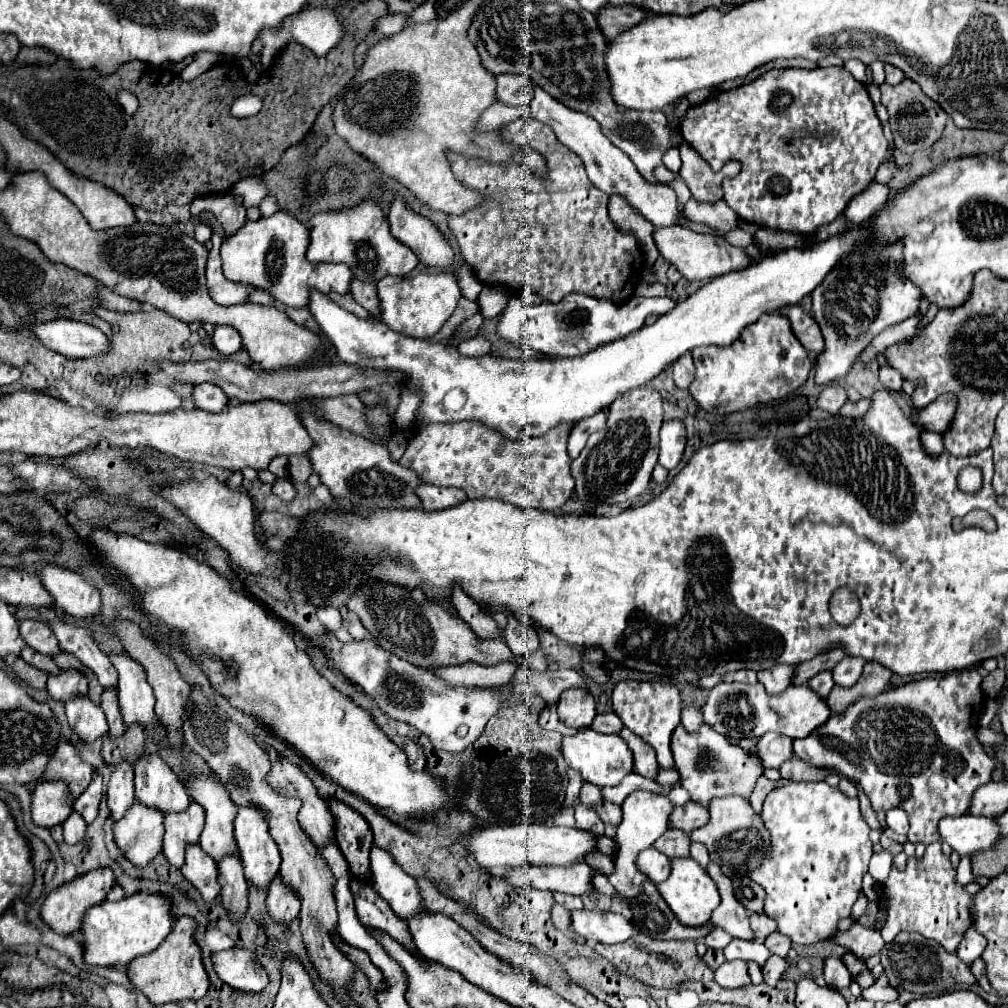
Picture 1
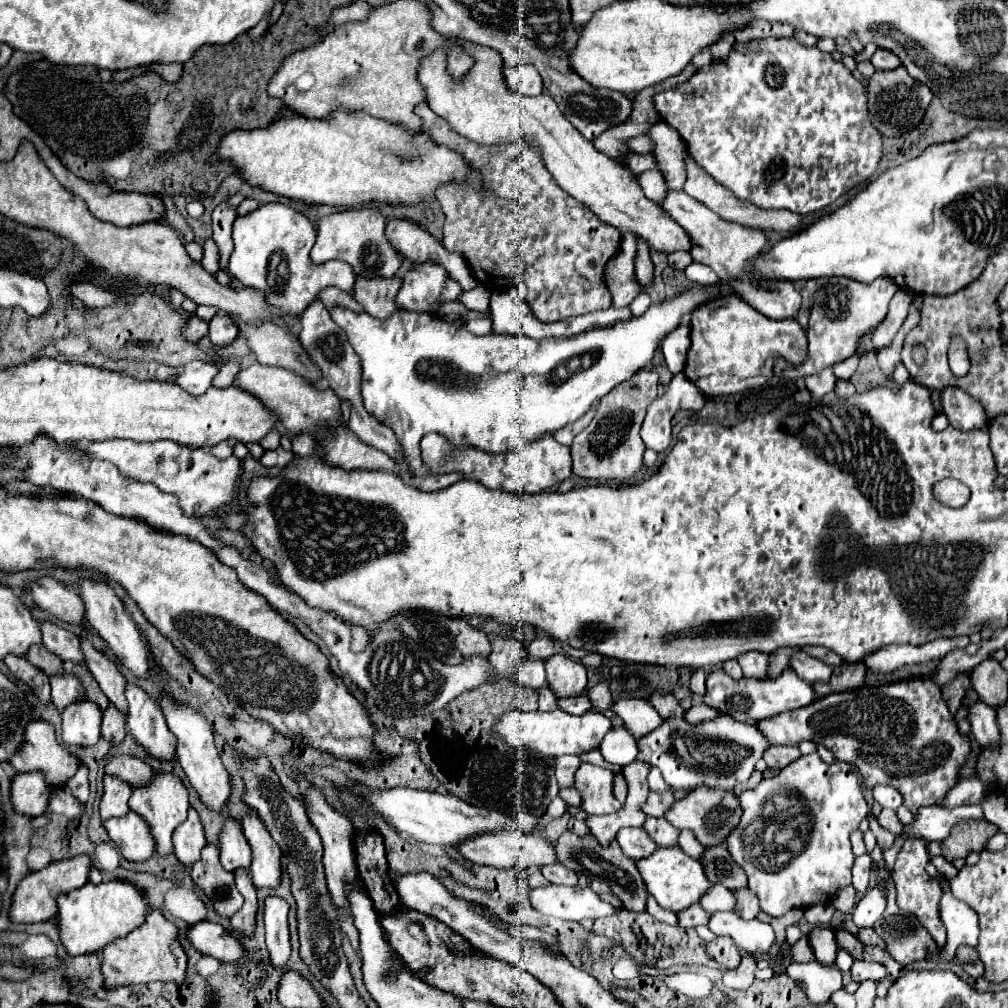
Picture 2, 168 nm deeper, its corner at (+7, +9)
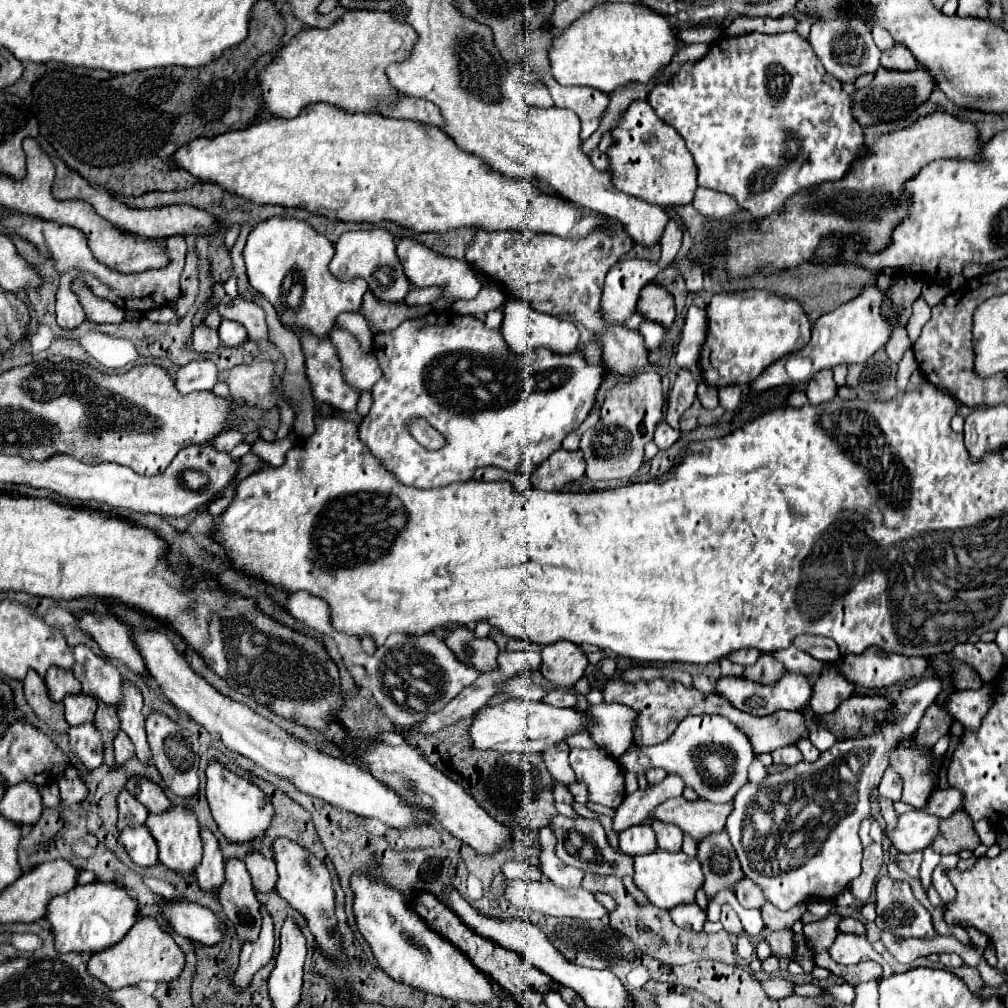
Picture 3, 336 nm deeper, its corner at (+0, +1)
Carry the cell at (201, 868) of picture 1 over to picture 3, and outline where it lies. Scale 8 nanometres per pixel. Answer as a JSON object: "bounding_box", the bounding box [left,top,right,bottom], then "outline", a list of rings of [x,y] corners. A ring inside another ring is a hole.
{"bounding_box":[215,858,261,940],"outline":[[[229,858],[225,862],[225,882],[215,892],[225,916],[237,928],[239,940],[255,940],[261,930],[261,904],[255,898],[243,860]]]}

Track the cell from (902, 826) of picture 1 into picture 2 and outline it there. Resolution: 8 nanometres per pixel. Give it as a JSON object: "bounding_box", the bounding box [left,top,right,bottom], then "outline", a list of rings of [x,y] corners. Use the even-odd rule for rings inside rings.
{"bounding_box":[874,786,902,810],"outline":[[[876,786],[874,790],[874,800],[882,806],[882,808],[892,808],[896,810],[902,804],[902,796],[898,790],[894,790],[892,786]]]}

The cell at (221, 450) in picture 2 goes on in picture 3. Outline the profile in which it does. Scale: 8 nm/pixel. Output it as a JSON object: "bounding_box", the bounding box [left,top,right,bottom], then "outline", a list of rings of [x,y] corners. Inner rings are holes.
{"bounding_box":[215,432,243,452],"outline":[[[223,432],[223,436],[219,436],[219,440],[215,442],[215,446],[219,448],[219,450],[223,450],[223,452],[231,452],[237,444],[241,444],[243,442],[243,434],[241,432]]]}

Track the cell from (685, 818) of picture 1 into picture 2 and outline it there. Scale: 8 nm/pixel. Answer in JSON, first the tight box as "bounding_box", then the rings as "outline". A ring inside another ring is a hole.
{"bounding_box":[644,790,674,816],"outline":[[[666,790],[666,792],[650,792],[648,794],[648,800],[644,802],[644,814],[646,816],[664,816],[666,810],[670,808],[670,804],[674,802],[674,796],[672,796],[672,790]]]}

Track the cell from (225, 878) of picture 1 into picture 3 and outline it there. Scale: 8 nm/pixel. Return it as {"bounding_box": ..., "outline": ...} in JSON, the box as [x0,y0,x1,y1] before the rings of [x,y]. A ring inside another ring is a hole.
{"bounding_box":[235,906,273,986],"outline":[[[261,906],[261,916],[263,916],[263,928],[259,932],[259,940],[253,942],[243,942],[241,948],[241,960],[239,960],[239,970],[235,972],[235,986],[247,986],[251,982],[251,976],[265,966],[271,956],[273,956],[273,922],[271,914]]]}

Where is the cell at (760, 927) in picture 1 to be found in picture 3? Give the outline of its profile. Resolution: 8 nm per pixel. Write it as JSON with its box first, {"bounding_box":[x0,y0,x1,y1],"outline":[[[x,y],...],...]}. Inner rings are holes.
{"bounding_box":[735,878,765,908],"outline":[[[743,878],[739,884],[735,884],[735,896],[737,896],[739,904],[743,904],[745,908],[761,908],[765,904],[765,896],[763,896],[761,888],[747,878]]]}

